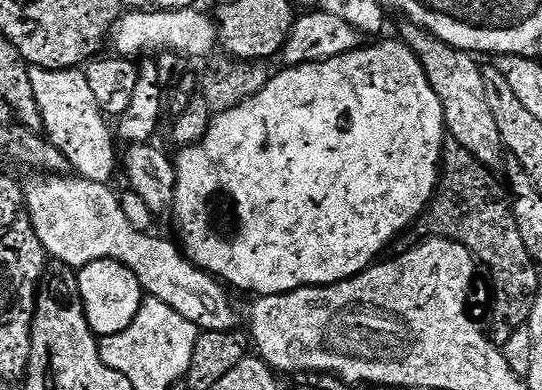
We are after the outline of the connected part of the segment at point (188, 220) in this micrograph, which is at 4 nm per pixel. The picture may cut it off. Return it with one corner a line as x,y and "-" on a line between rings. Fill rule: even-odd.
384,40
373,41
376,42
373,46
361,45
360,49
342,56
290,66
281,69
281,74
273,73
262,92
234,108
219,111
204,139
197,146
183,147
177,153
180,155
175,155
176,191
170,214
176,217
176,226
180,229
179,241
184,257
199,270
205,270
229,287
253,290
256,296
289,294
291,290
301,290
304,286
333,286
335,282
345,282
347,278
367,270
383,255
380,253
387,248
388,242
394,241
396,234
402,233
407,226
409,229
423,214
440,180
440,154
446,137
442,100
438,100
434,88
430,88
430,80
426,80
426,72
418,56
414,56
406,43
380,41

